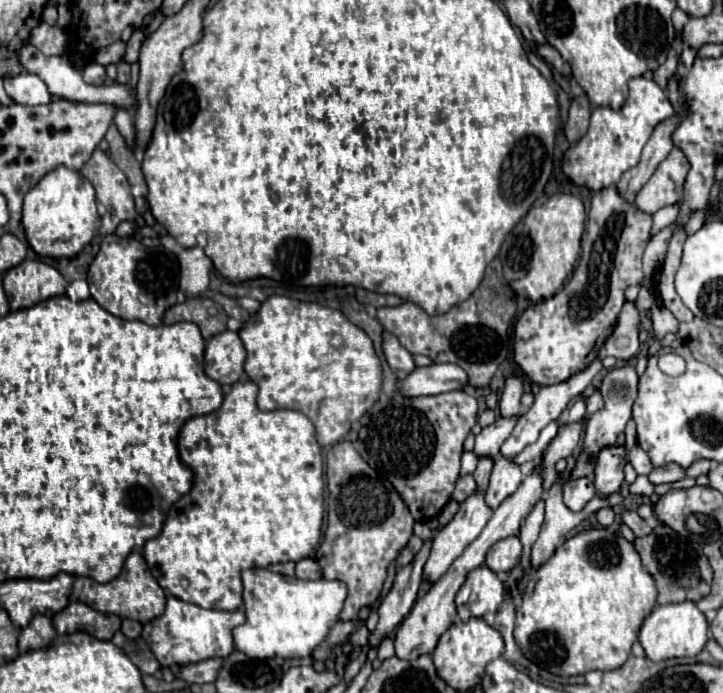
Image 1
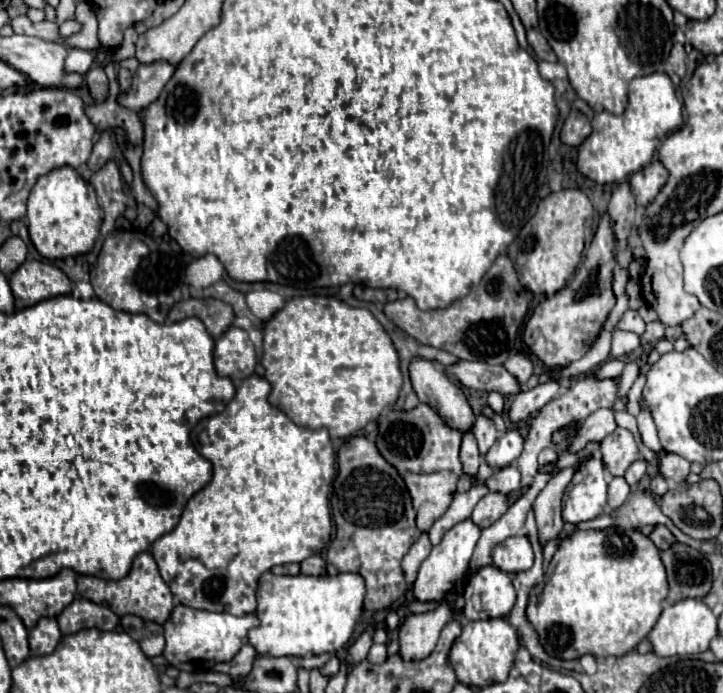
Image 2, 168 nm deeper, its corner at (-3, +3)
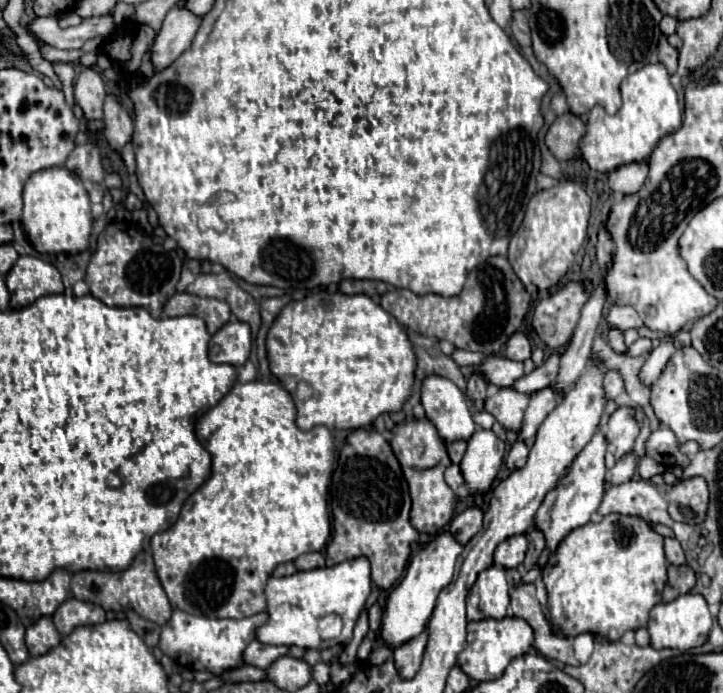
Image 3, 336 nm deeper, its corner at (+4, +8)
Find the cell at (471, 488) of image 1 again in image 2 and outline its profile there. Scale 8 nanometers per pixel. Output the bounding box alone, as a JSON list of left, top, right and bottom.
[486,465,520,493]

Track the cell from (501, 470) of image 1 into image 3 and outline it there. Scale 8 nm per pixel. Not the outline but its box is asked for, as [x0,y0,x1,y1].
[449,508,483,546]

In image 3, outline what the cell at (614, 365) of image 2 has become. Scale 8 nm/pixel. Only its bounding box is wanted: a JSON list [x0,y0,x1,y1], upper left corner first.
[625,337,652,357]

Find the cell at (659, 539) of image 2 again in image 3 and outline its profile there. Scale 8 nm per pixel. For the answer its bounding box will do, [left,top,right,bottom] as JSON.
[665,538,685,566]

